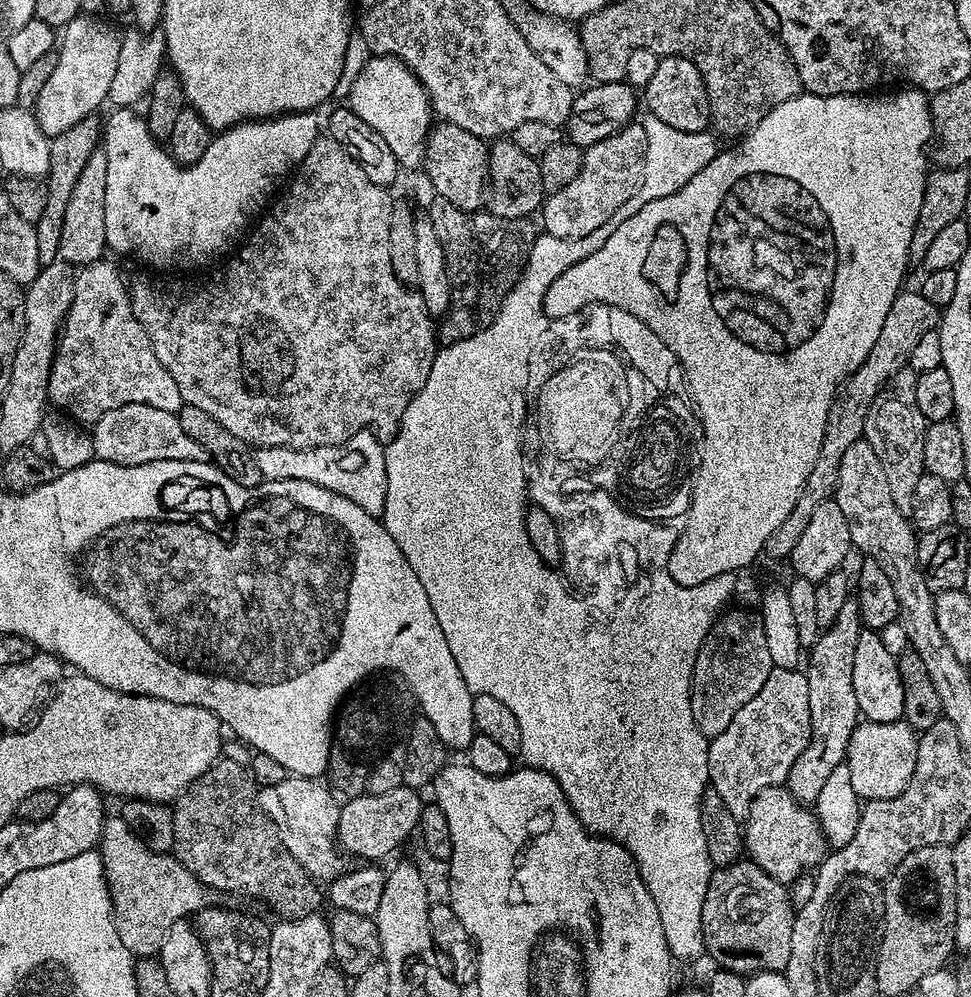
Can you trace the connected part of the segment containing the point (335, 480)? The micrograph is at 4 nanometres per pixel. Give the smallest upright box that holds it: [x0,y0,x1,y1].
[256,432,386,517]

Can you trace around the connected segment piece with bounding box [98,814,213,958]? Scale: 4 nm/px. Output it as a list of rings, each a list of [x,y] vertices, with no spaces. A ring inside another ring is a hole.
[[[118,814],[109,815],[105,819],[98,851],[108,883],[108,893],[112,899],[112,921],[118,930],[118,938],[122,938],[122,946],[126,946],[126,950],[130,950],[133,957],[155,957],[162,942],[166,942],[166,934],[170,926],[174,926],[174,922],[185,917],[195,917],[213,903],[213,893],[198,878],[194,878],[194,874],[190,874],[190,870],[186,870],[186,866],[182,866],[182,862],[178,862],[175,855],[150,850],[150,846],[140,841],[134,830],[130,830],[130,826]]]

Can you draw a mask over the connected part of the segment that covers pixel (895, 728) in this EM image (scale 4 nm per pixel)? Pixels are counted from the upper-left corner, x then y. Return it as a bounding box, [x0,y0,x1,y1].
[846,718,917,802]

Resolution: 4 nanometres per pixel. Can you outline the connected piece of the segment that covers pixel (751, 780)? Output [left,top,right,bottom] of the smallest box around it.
[707,668,812,817]

